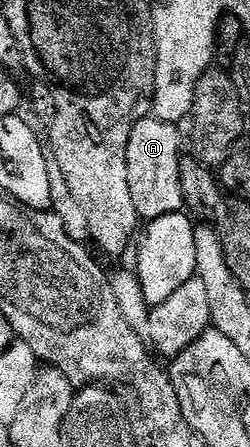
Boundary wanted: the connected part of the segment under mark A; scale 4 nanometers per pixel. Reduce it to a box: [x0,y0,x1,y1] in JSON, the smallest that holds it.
[127,118,185,221]

